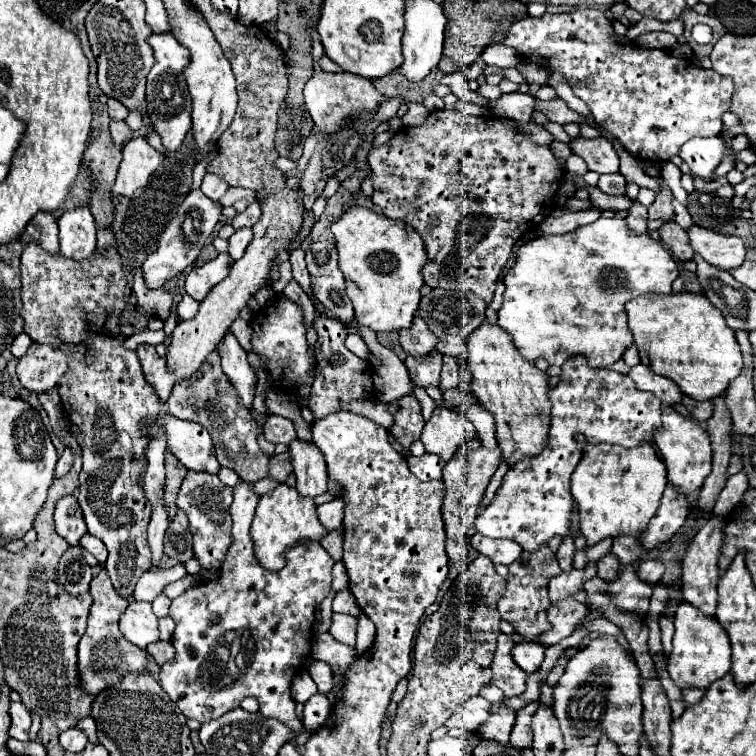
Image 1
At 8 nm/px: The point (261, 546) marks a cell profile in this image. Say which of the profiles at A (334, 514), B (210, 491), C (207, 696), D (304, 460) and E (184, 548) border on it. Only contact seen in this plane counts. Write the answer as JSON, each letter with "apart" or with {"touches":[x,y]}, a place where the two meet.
{"A":{"touches":[320,520]},"B":"apart","C":{"touches":[284,554]},"D":{"touches":[300,494]},"E":"apart"}

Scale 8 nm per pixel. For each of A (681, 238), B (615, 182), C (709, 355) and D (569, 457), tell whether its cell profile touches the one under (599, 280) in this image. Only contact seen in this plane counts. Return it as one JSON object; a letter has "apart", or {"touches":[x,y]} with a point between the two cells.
{"A":{"touches":[668,249]},"B":"apart","C":{"touches":[636,298]},"D":{"touches":[586,362]}}

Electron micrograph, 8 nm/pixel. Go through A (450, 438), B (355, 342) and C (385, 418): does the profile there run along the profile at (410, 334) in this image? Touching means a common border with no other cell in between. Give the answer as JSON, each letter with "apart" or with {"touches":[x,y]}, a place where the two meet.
{"A":"apart","B":"apart","C":"apart"}

